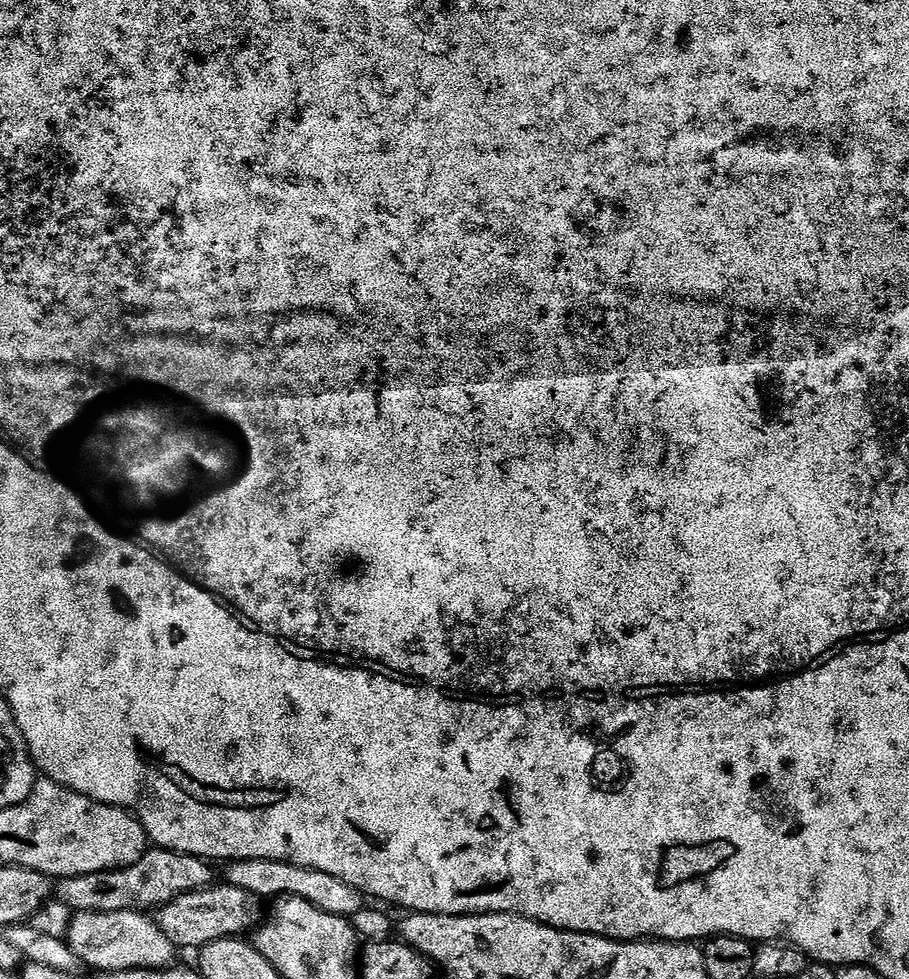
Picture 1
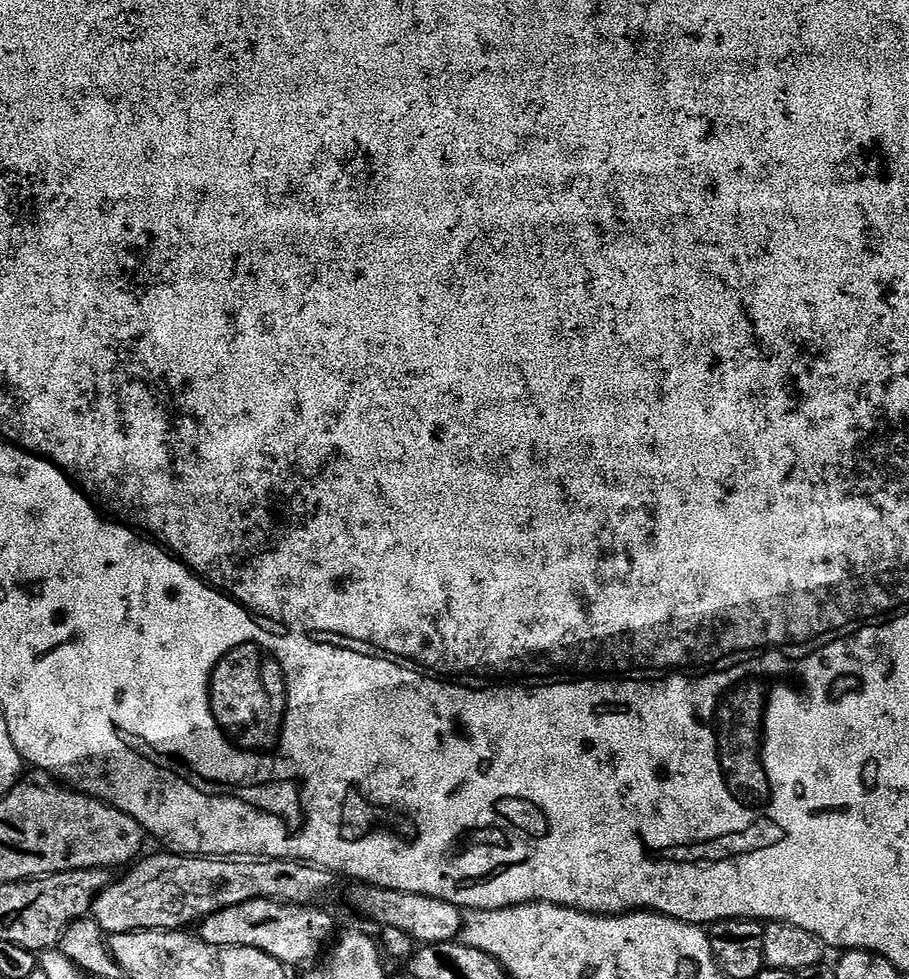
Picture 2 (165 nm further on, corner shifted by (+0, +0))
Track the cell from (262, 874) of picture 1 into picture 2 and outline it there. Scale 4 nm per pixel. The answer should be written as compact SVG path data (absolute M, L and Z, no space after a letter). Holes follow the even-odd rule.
M371 886L353 888L356 889L352 892L352 904L362 915L369 916L374 923L384 928L406 930L406 934L410 934L410 938L414 938L417 945L450 942L456 940L464 931L465 913L445 900Z

